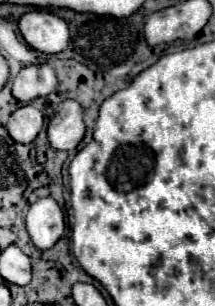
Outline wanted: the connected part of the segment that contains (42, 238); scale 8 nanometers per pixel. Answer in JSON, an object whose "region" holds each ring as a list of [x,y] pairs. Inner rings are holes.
{"region":[[[54,198],[36,200],[26,214],[26,228],[36,248],[52,248],[64,234],[64,214]]]}

